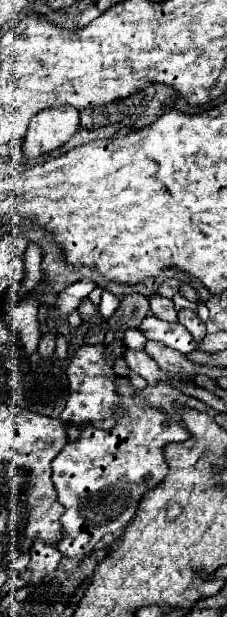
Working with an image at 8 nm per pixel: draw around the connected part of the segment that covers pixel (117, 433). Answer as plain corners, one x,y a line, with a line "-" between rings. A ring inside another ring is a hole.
126,375
116,381
116,391
127,410
122,423
116,423
112,431
102,431
94,425
84,427
82,435
68,443
52,463
52,481
58,491
58,501
66,505
60,519
66,535
56,545
64,557
84,557
94,549
96,539
100,541
104,535
124,529
148,487
156,487
166,477
168,467
162,447
170,441
184,441
190,437
180,423
140,401
127,381
129,378
-
90,535
94,535
94,539
90,539

